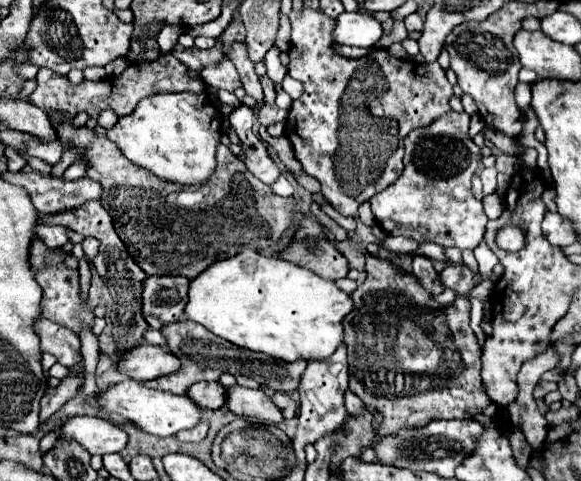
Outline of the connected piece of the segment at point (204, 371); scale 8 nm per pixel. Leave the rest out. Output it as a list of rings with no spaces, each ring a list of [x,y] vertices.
[[[193,321],[167,325],[161,331],[167,337],[167,347],[173,353],[177,353],[177,357],[181,357],[183,367],[177,373],[159,377],[155,381],[145,381],[143,383],[145,387],[181,395],[181,393],[187,393],[187,389],[193,383],[197,383],[197,381],[217,381],[219,375],[227,371],[231,375],[247,375],[247,377],[255,379],[261,387],[269,387],[273,391],[281,391],[281,393],[289,393],[289,395],[297,393],[297,381],[301,379],[301,371],[305,371],[305,361],[297,361],[293,365],[285,365],[283,361],[273,361],[273,357],[265,357],[261,353],[253,353],[253,351],[241,349],[241,347],[229,343],[229,341],[217,339],[209,329],[205,329],[203,325],[193,323]]]

